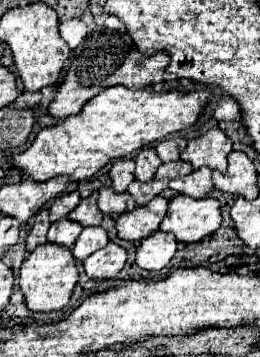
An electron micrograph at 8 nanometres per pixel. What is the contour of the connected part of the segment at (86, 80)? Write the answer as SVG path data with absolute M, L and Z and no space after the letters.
M94 30L92 36L86 36L86 40L70 54L68 60L68 70L64 80L60 82L50 106L48 106L48 114L54 118L68 118L74 114L80 114L82 106L94 98L96 94L100 94L102 90L110 88L110 86L126 86L130 90L140 90L152 84L158 84L164 80L164 70L168 66L168 56L158 52L156 56L146 58L144 54L138 52L138 48L134 46L132 38L126 32L114 32L114 30Z

